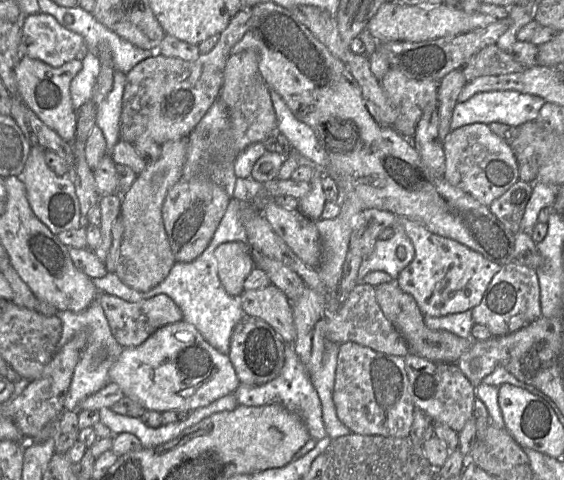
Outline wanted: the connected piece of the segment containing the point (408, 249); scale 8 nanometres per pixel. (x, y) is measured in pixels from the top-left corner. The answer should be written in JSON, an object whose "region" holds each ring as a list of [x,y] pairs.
{"region":[[[392,225],[394,234],[390,239],[377,240],[373,253],[364,258],[358,271],[357,282],[372,271],[384,271],[396,281],[400,272],[408,266],[415,257],[415,248],[403,227]]]}

